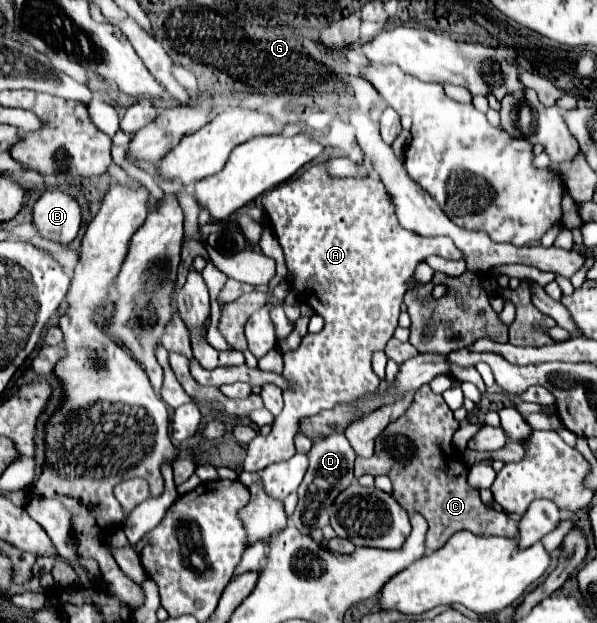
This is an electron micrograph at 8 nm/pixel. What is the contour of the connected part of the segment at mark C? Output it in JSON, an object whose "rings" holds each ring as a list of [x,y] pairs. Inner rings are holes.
{"rings":[[[422,385],[416,391],[414,405],[410,405],[404,417],[392,421],[378,437],[376,449],[370,459],[356,459],[354,475],[386,475],[392,481],[392,497],[408,513],[420,513],[428,521],[426,551],[432,553],[446,545],[446,541],[460,529],[468,529],[476,535],[518,535],[518,521],[506,513],[488,509],[480,499],[480,493],[468,485],[468,467],[460,459],[460,451],[454,447],[452,437],[460,423],[454,419],[452,409],[442,395],[432,393],[430,385]]]}

